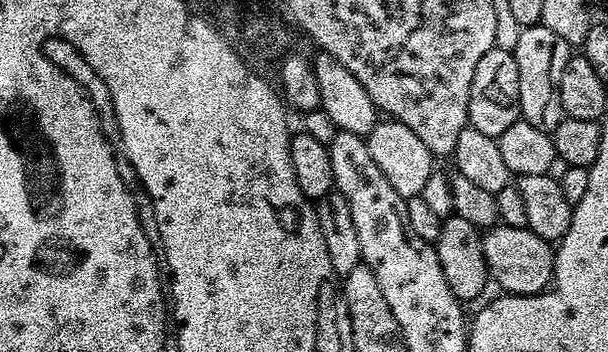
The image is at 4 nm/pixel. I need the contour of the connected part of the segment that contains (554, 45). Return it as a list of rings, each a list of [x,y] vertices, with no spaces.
[[[524,27],[521,37],[517,37],[517,45],[513,52],[517,61],[517,77],[521,85],[521,105],[519,113],[529,125],[537,125],[537,129],[551,133],[555,126],[563,120],[561,109],[561,72],[570,61],[573,49],[557,33],[538,27]]]

